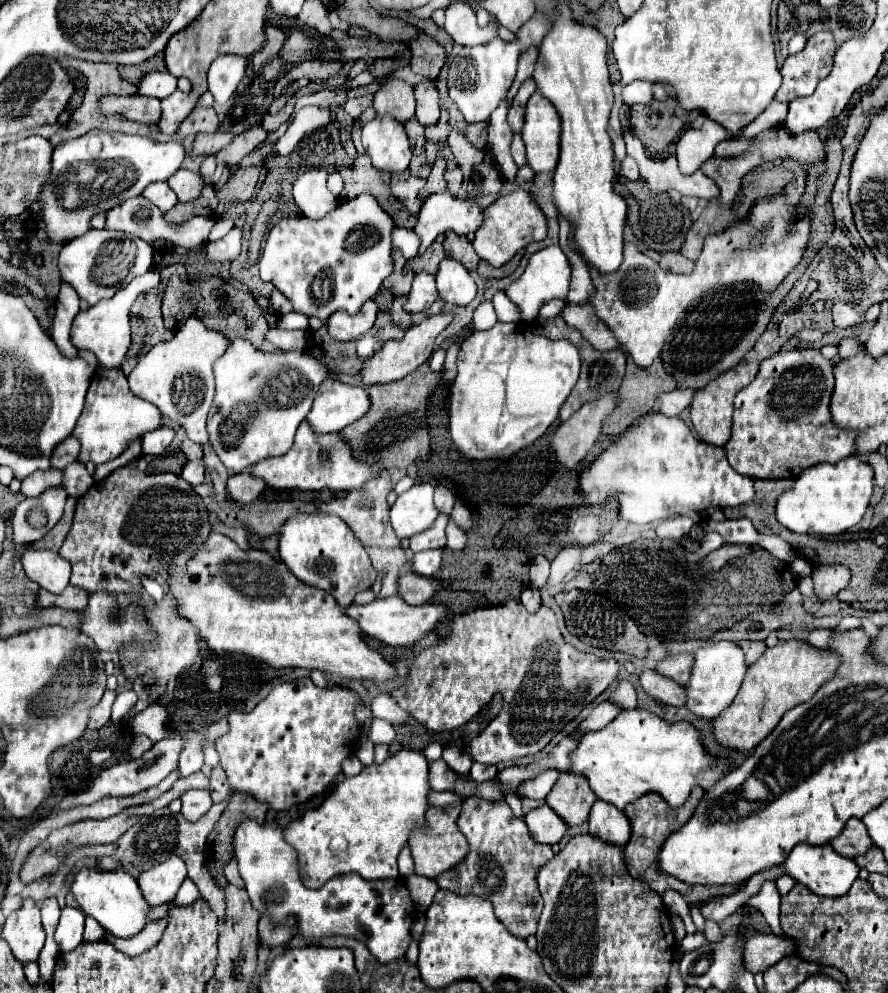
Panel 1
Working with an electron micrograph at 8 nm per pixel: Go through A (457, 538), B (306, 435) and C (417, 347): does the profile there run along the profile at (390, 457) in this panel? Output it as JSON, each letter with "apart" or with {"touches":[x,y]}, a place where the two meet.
{"A":"apart","B":{"touches":[354,456]},"C":{"touches":[400,378]}}

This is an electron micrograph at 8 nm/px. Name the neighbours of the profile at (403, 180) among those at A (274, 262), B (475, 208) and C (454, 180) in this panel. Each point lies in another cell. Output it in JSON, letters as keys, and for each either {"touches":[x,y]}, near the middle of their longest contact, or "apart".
{"A":"apart","B":{"touches":[421,206]},"C":"apart"}

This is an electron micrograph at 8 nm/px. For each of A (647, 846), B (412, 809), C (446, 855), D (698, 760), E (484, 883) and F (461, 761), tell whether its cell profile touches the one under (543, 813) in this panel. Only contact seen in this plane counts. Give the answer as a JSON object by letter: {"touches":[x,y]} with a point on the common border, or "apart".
{"A":"apart","B":"apart","C":"apart","D":"apart","E":{"touches":[532,836]},"F":"apart"}

